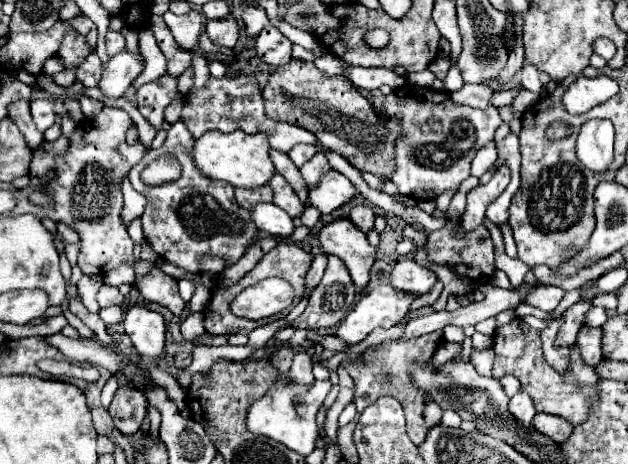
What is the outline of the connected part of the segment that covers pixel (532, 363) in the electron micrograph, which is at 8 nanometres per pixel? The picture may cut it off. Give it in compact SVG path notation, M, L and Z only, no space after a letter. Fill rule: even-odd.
M514 318L510 324L496 330L494 350L496 350L496 360L494 360L492 376L496 376L496 378L500 378L504 374L516 376L522 382L522 390L534 398L538 412L564 416L568 422L572 422L572 426L578 426L588 418L588 404L592 404L592 400L596 400L594 390L596 390L596 384L600 378L596 376L592 366L582 362L576 346L570 348L572 364L568 368L568 376L558 376L556 370L552 370L542 356L540 332L530 328L524 320Z

